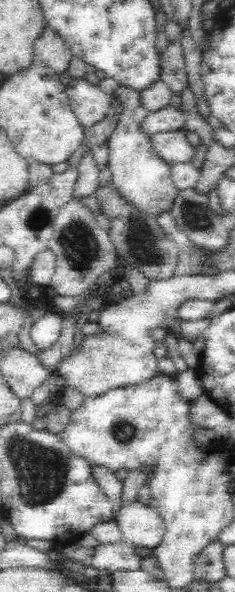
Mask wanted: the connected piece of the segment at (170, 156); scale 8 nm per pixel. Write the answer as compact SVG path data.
M169 130L151 134L149 137L151 151L168 164L180 161L191 161L195 151L186 135L181 130Z

